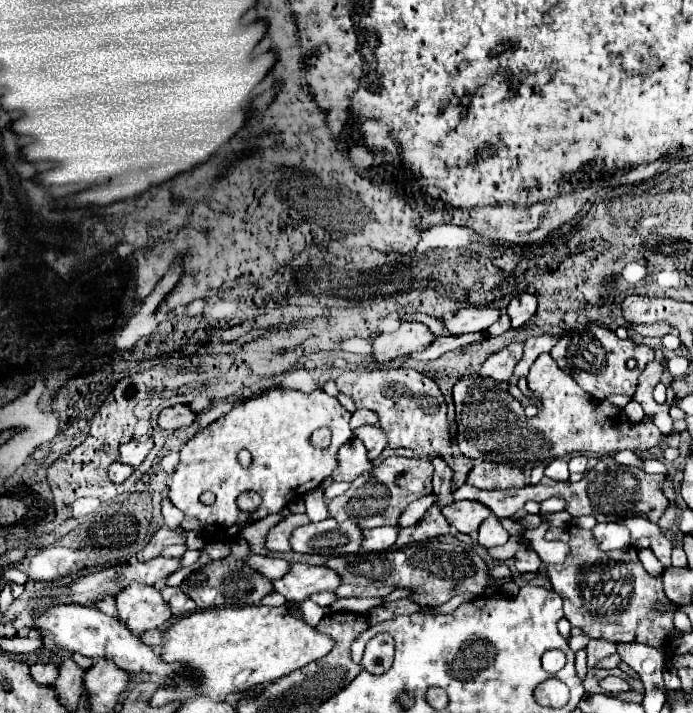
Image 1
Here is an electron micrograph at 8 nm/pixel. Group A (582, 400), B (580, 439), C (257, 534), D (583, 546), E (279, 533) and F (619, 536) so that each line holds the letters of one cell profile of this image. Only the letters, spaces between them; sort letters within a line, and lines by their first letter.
A B
C
D
E
F

